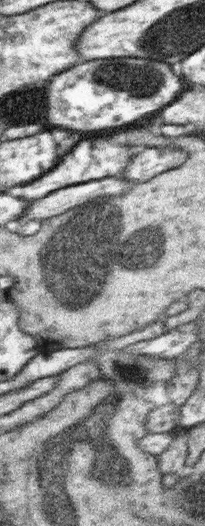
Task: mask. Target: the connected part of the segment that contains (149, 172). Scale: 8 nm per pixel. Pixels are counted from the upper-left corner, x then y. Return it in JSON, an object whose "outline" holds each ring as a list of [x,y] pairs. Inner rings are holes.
{"outline":[[[139,149],[129,167],[121,173],[124,179],[136,181],[137,184],[145,183],[159,174],[164,174],[170,169],[177,169],[185,163],[185,150],[173,151],[173,149]]]}

